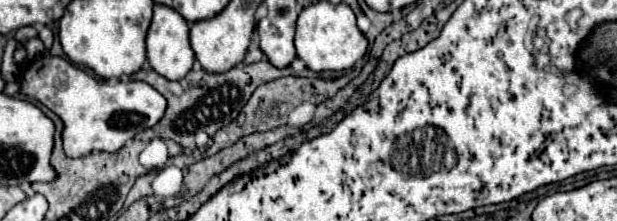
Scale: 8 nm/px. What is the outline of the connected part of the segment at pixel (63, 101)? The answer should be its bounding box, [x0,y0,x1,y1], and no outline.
[21,55,167,157]

